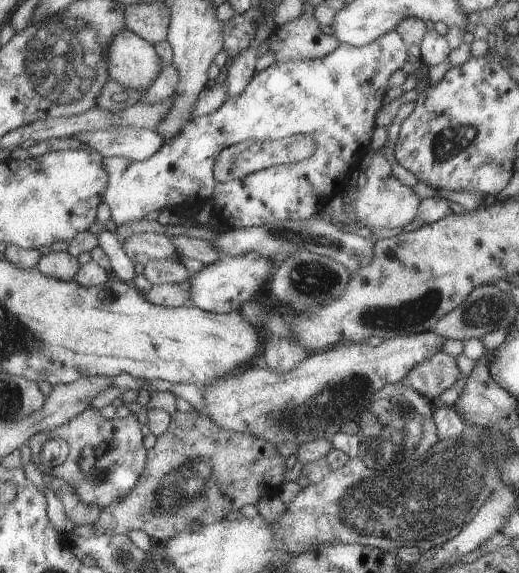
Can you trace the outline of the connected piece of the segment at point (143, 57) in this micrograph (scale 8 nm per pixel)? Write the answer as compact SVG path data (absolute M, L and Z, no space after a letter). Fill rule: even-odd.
M127 29L109 44L109 77L121 87L137 90L143 95L159 77L160 67L154 47Z

